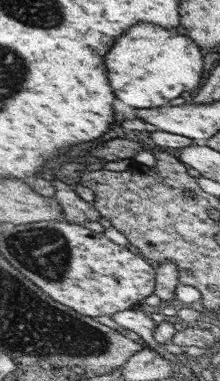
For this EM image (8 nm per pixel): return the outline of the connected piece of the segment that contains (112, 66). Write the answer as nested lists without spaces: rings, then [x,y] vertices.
[[[132,25],[118,37],[118,41],[110,47],[110,51],[104,55],[104,65],[106,65],[106,75],[110,81],[110,87],[122,103],[130,107],[140,109],[158,108],[168,105],[168,102],[182,92],[190,91],[197,87],[202,77],[202,56],[197,44],[185,35],[176,34],[173,29],[164,29],[156,25]]]

